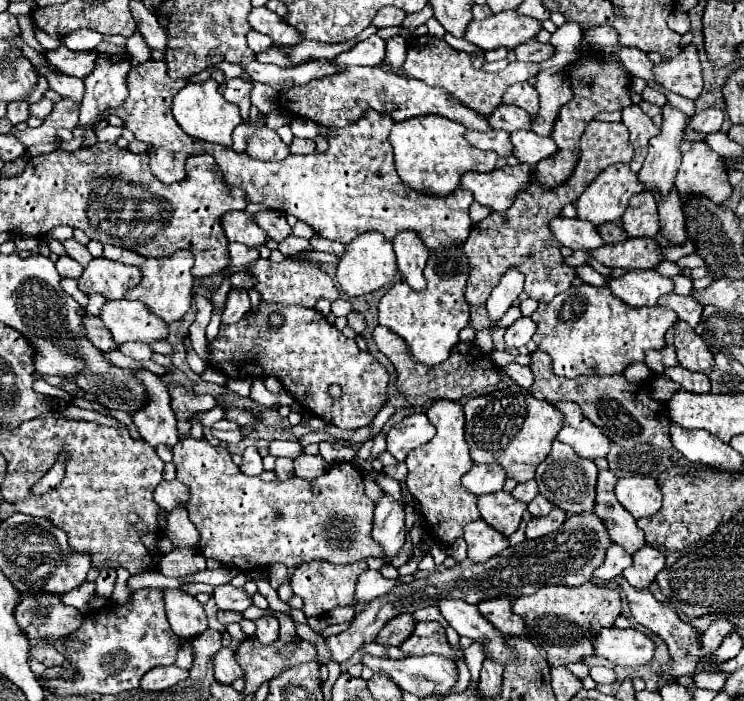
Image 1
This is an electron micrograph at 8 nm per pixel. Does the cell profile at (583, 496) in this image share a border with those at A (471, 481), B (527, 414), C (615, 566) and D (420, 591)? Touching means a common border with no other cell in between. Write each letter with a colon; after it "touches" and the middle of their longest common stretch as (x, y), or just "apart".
A: apart
B: touches (543, 459)
C: apart
D: touches (579, 513)

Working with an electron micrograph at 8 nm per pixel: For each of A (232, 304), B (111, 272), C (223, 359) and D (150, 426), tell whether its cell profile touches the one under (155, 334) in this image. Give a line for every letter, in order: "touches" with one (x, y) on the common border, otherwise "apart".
A: apart
B: touches (115, 299)
C: apart
D: apart

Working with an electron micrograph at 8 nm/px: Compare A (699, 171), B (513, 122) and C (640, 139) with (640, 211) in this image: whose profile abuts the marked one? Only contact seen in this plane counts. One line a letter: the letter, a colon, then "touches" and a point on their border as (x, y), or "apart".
A: apart
B: apart
C: apart

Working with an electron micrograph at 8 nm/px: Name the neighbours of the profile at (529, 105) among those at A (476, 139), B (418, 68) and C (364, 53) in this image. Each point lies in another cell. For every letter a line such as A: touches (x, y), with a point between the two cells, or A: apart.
A: apart
B: touches (508, 86)
C: apart

